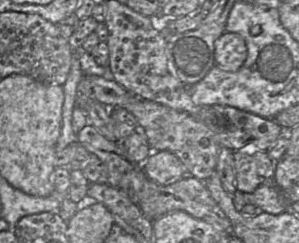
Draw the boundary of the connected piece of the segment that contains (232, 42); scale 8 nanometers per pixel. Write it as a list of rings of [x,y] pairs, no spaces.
[[[224,32],[214,44],[215,64],[227,72],[238,71],[247,57],[244,39],[237,33]]]

